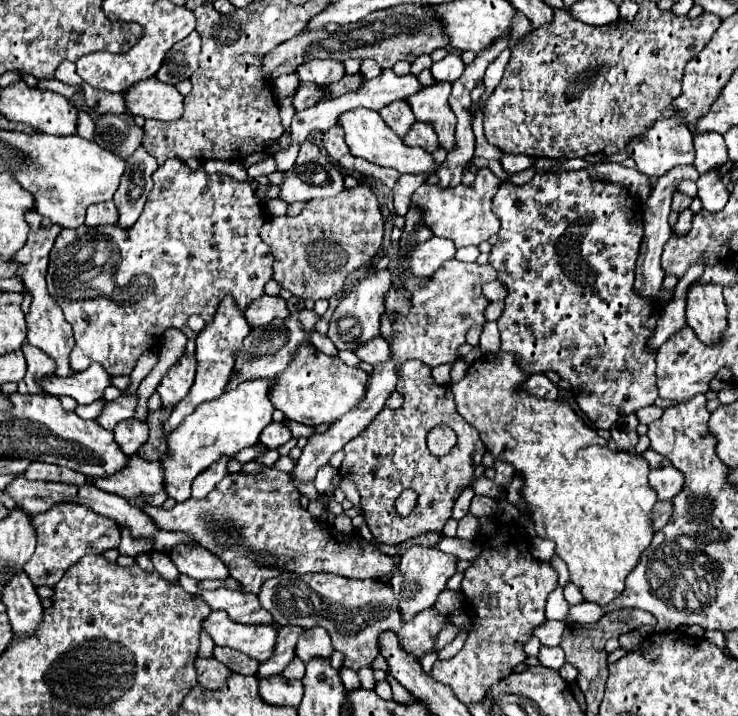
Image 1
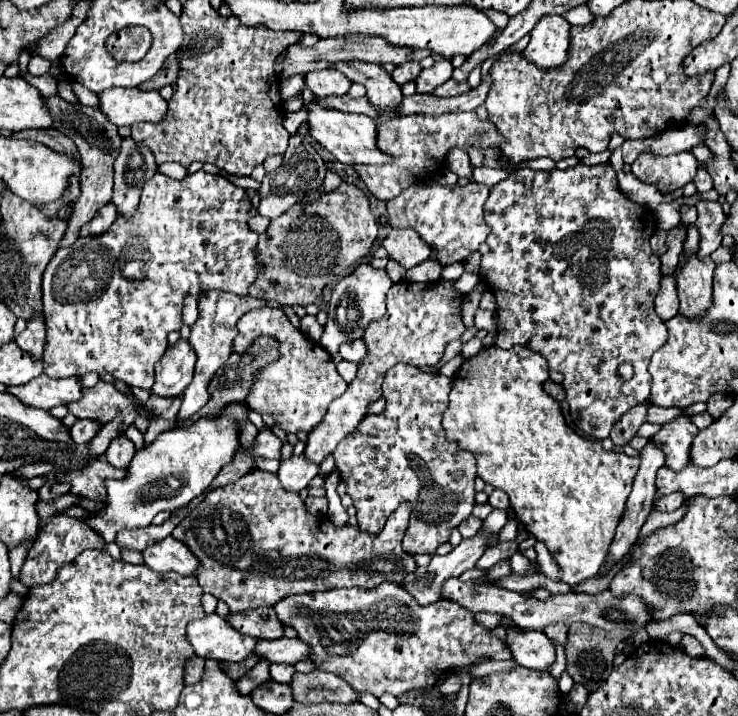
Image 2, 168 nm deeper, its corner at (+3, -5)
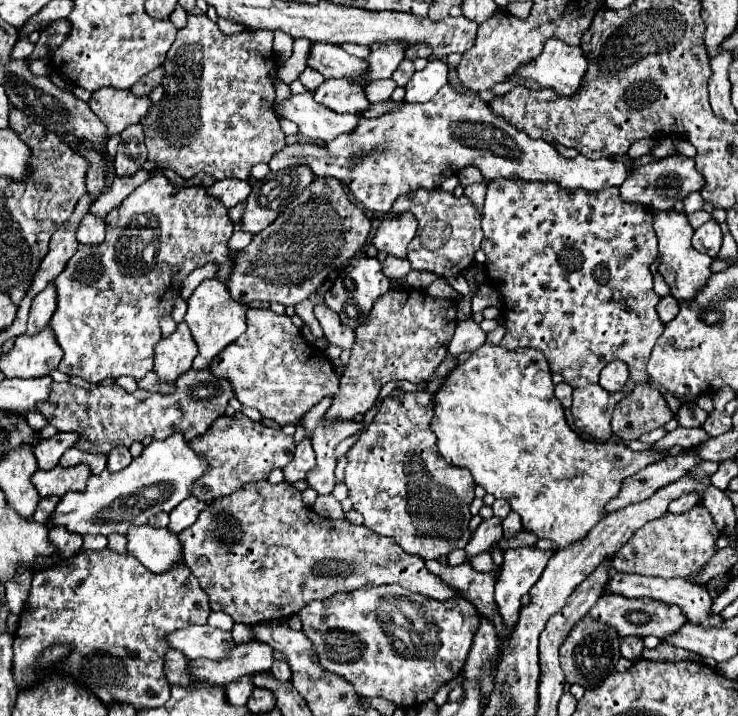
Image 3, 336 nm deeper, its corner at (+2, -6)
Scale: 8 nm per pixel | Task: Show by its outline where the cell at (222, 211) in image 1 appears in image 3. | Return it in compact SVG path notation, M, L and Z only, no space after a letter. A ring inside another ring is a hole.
M155 174L149 180L145 180L117 208L113 208L107 214L107 236L105 236L105 242L101 242L97 246L79 246L77 252L73 254L73 258L67 262L65 270L51 282L55 292L57 292L57 310L55 310L49 326L51 326L51 330L53 330L55 338L57 338L57 344L63 350L63 360L61 360L61 364L57 368L61 372L69 374L69 376L79 376L79 378L83 378L83 380L87 380L91 384L97 384L97 382L101 382L105 378L119 378L119 376L131 376L135 380L145 378L153 370L153 350L155 350L157 342L163 338L161 336L161 328L159 328L159 320L163 316L171 316L173 314L173 306L175 306L175 300L179 298L183 280L199 266L217 264L217 276L215 278L219 282L223 282L225 286L229 284L229 278L231 278L231 272L233 272L233 266L235 266L235 256L237 256L237 252L233 252L229 248L231 234L233 234L233 220L229 218L229 208L219 198L211 196L203 184L177 188L163 174Z

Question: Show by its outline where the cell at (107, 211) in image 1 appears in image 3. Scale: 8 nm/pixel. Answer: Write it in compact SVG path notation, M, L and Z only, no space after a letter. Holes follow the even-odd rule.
M87 214L77 230L79 244L99 244L105 240L105 218Z

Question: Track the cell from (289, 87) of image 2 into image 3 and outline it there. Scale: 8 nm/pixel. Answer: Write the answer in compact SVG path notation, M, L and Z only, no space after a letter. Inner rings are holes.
M303 70L301 72L301 76L299 76L299 80L303 82L303 86L305 88L317 88L325 78L323 78L323 74L317 74L317 70Z

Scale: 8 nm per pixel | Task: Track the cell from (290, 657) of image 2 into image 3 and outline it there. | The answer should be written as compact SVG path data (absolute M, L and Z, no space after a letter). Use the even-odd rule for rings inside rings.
M251 640L247 644L239 644L231 650L225 660L207 660L199 658L191 662L191 674L195 680L207 680L217 686L225 686L241 676L267 672L273 666L273 648L265 642Z

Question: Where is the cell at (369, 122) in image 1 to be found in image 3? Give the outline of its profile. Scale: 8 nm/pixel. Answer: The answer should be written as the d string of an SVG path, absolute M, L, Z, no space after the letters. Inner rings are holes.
M311 92L291 96L279 106L283 118L295 122L299 132L313 142L331 142L357 128L359 114L337 114L313 100Z

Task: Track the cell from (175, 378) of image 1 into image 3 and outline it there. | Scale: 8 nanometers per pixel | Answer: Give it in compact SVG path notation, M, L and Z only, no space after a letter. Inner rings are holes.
M183 322L169 338L163 338L157 344L153 372L157 374L157 378L161 378L161 382L173 384L191 368L195 356L197 344L193 342L193 336L189 334L189 328Z

